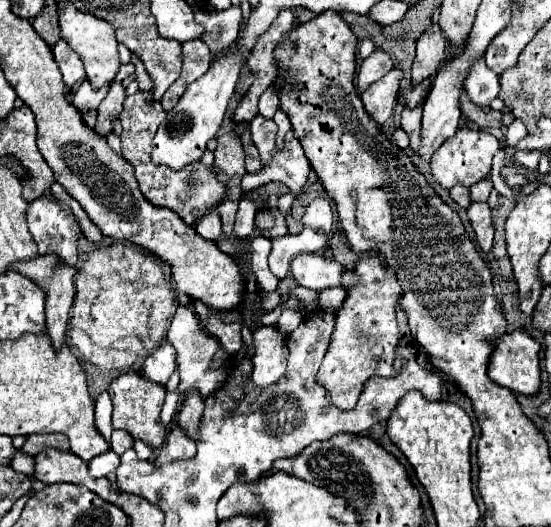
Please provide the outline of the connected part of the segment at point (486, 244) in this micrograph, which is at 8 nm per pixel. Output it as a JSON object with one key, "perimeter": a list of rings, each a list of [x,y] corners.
{"perimeter":[[[471,202],[467,208],[469,222],[473,226],[477,244],[483,252],[489,252],[493,246],[493,224],[491,224],[491,208],[485,202]]]}

